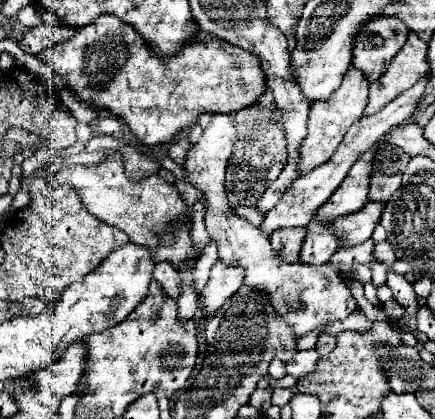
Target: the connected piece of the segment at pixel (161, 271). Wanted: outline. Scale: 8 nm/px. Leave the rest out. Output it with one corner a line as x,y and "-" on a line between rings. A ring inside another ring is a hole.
168,261
158,263
154,267
154,279
162,285
166,293
170,293
172,299
180,297
180,277
178,277
178,271

